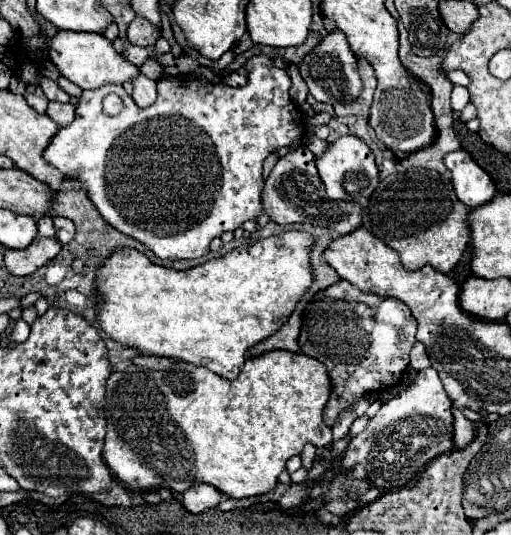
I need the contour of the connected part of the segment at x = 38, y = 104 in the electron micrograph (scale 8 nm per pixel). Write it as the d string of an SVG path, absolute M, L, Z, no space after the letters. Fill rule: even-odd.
M28 84L28 86L26 86L26 94L24 94L24 98L26 98L26 102L28 102L36 112L46 114L48 98L44 96L44 92L42 92L40 86L36 86L36 84Z

